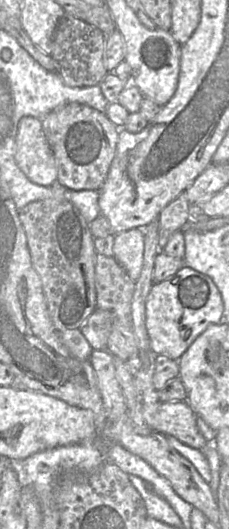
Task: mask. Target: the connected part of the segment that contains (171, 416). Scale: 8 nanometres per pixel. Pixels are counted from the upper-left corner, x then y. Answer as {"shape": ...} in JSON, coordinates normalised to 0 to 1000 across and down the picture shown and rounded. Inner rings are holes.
{"shape":[[[694,758],[664,771],[664,777],[633,779],[633,794],[642,796],[642,805],[668,815],[721,824],[755,824],[838,847],[878,851],[908,837],[860,807],[860,783],[817,758]]]}

